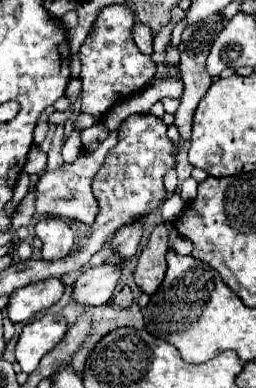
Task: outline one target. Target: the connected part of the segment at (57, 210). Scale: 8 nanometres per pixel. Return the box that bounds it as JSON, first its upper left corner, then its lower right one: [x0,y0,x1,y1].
[36,131,118,225]

